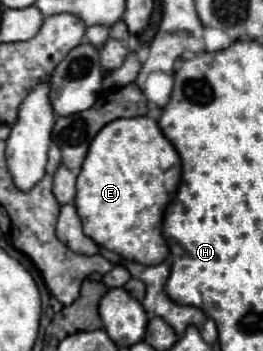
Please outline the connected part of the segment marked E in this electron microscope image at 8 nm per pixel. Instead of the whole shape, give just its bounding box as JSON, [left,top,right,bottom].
[74,117,181,265]

